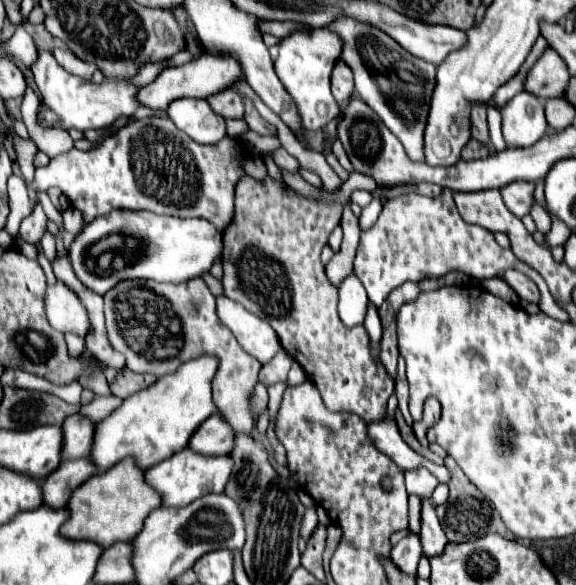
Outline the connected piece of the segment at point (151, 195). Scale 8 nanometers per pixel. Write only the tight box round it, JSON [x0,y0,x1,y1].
[27,116,247,232]

